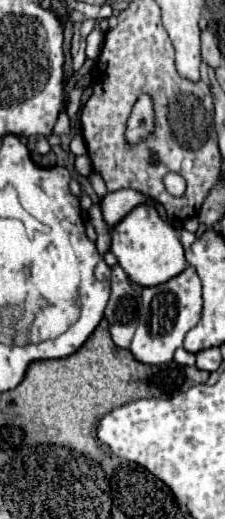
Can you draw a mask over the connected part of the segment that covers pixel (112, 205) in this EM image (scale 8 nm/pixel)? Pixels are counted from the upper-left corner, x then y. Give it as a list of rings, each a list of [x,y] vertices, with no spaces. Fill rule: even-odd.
[[[118,190],[118,192],[110,192],[106,194],[106,198],[100,202],[100,208],[102,208],[102,214],[104,214],[104,220],[110,228],[114,228],[130,210],[134,210],[136,206],[140,204],[152,204],[158,214],[162,216],[162,220],[168,222],[168,216],[166,216],[166,210],[160,202],[154,202],[150,200],[148,196],[144,196],[142,192],[138,190]]]

